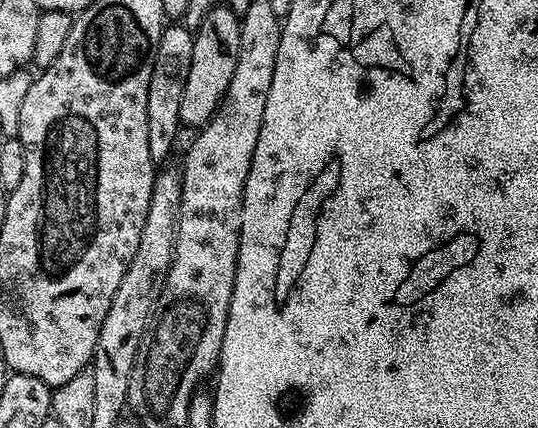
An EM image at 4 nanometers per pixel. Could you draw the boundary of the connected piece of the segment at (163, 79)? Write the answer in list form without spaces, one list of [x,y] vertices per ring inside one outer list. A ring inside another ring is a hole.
[[[169,23],[162,28],[161,38],[151,67],[151,83],[147,87],[147,147],[155,163],[165,163],[173,144],[177,141],[177,129],[182,128],[179,119],[179,102],[183,100],[183,87],[187,84],[187,71],[191,68],[191,51],[194,30],[184,23]]]

